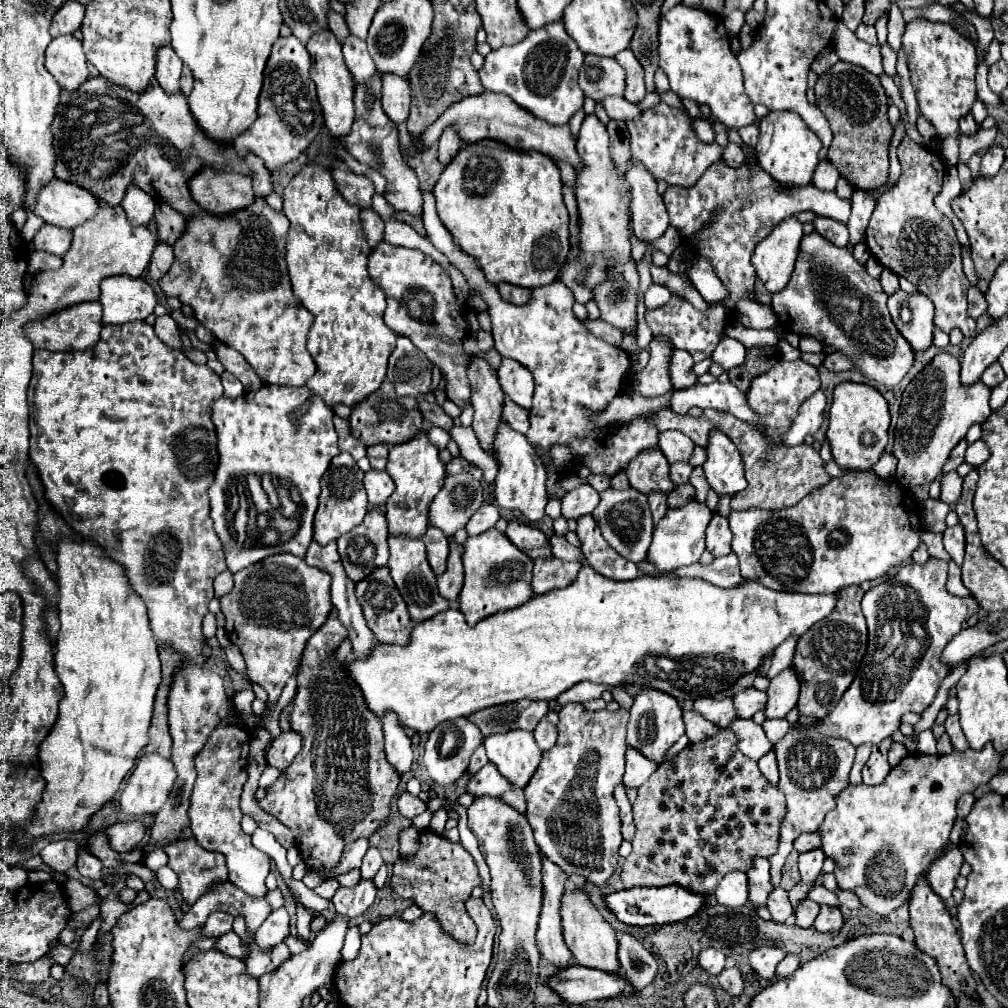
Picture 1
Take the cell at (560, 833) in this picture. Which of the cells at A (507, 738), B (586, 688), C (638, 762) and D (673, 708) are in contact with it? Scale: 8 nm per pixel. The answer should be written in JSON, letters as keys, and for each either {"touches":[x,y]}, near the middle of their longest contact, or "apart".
{"A":{"touches":[535,771]},"B":{"touches":[571,702]},"C":{"touches":[624,765]},"D":{"touches":[626,729]}}

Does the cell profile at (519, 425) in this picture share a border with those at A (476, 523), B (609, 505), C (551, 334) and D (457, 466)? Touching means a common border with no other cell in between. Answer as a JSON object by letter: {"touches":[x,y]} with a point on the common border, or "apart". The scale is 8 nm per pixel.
{"A":"apart","B":"apart","C":{"touches":[528,422]},"D":"apart"}

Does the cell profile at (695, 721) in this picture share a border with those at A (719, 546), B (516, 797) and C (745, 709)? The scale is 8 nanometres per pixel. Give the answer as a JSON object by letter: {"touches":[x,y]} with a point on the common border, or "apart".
{"A":"apart","B":"apart","C":"apart"}

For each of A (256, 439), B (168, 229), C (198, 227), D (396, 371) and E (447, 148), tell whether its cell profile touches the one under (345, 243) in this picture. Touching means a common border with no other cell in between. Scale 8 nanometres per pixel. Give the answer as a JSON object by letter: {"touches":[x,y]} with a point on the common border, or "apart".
{"A":{"touches":[318,395]},"B":"apart","C":{"touches":[299,299]},"D":{"touches":[388,358]},"E":"apart"}

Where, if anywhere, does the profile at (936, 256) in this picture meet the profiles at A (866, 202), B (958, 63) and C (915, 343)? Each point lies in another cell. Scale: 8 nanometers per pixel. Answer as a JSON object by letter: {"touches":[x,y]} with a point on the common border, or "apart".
{"A":{"touches":[869,220]},"B":{"touches":[944,160]},"C":{"touches":[933,305]}}

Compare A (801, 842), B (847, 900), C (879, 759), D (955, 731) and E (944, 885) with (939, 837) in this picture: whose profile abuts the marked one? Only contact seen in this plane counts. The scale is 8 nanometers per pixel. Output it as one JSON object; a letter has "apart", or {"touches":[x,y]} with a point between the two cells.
{"A":{"touches":[820,839]},"B":{"touches":[853,893]},"C":{"touches":[878,783]},"D":{"touches":[960,749]},"E":{"touches":[934,859]}}

